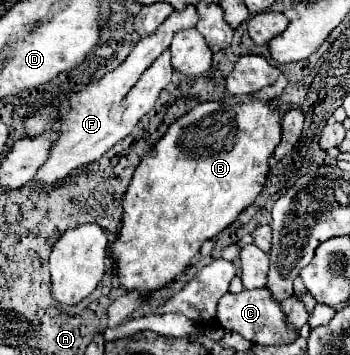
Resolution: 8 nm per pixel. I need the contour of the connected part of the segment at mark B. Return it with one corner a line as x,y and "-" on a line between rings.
252,97
250,101
244,101
244,103
236,103
234,107
220,104
216,101
204,102
196,105
192,111
188,111
186,115
182,115
180,119
176,119
168,131
160,137
160,141
150,149
148,155
142,157
140,165
136,167
134,171
134,177
128,185
128,191
124,195
124,201
122,201
122,207
124,207
124,219
122,219
122,231
118,233
118,239
114,241
112,245
112,259
116,261
118,265
118,279
120,279
120,285
128,291
140,291
142,295
146,293
152,293
156,289
162,289
166,287
168,283
172,283
190,263
190,259
194,255
198,255
198,247
212,239
214,235
218,235
224,227
228,227
248,205
254,203
256,195
262,191
264,183
266,183
266,177
268,177
268,159
272,157
276,145
280,143
280,135
282,135
282,115
280,115
280,109
278,105
272,105
270,101
262,101
258,97

